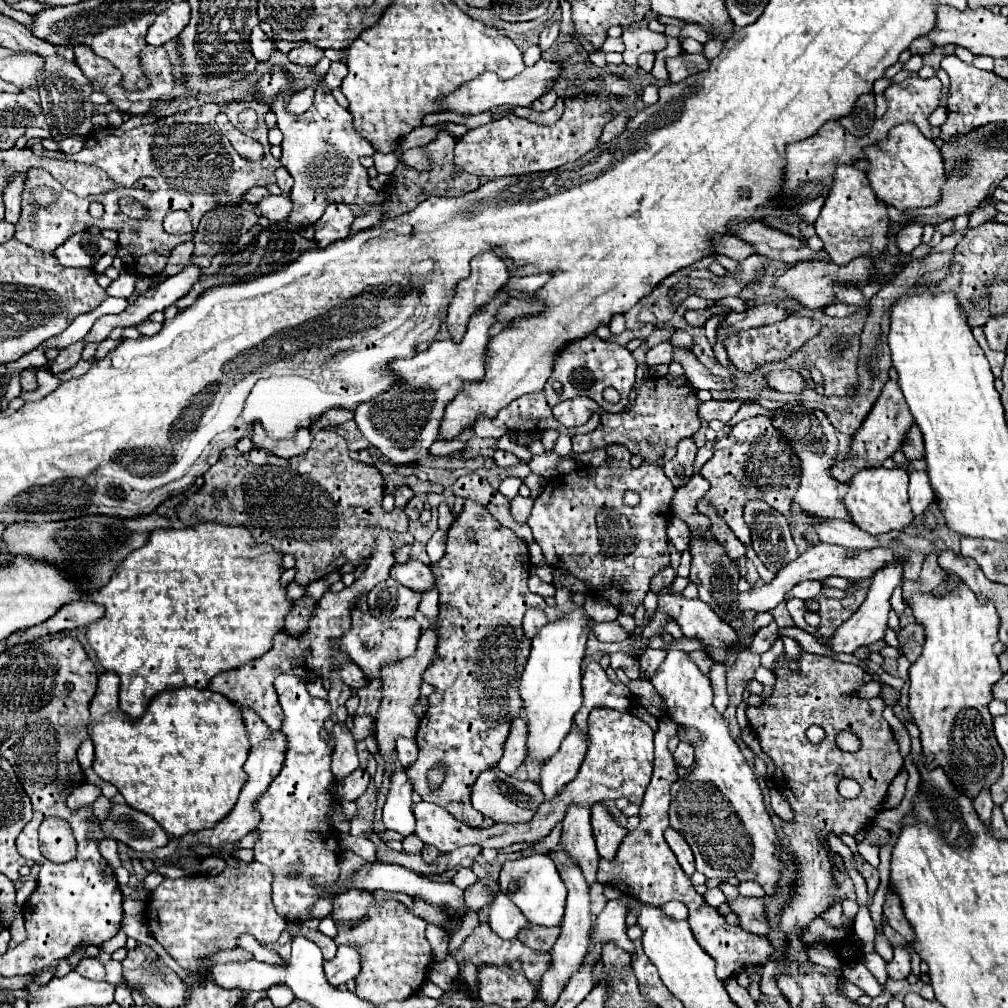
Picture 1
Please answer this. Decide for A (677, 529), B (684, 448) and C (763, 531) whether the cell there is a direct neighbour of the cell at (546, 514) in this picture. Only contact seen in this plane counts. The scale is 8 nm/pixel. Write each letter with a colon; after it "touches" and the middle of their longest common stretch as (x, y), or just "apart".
A: touches (665, 530)
B: touches (668, 478)
C: apart

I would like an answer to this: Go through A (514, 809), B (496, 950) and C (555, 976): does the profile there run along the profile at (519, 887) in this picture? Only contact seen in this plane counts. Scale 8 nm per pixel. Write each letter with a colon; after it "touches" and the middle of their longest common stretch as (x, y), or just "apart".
A: apart
B: apart
C: touches (564, 885)

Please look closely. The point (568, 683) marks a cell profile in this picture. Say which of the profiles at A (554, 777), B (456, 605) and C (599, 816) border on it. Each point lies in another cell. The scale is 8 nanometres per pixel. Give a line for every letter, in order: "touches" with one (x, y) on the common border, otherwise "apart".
A: touches (559, 747)
B: touches (519, 683)
C: apart

